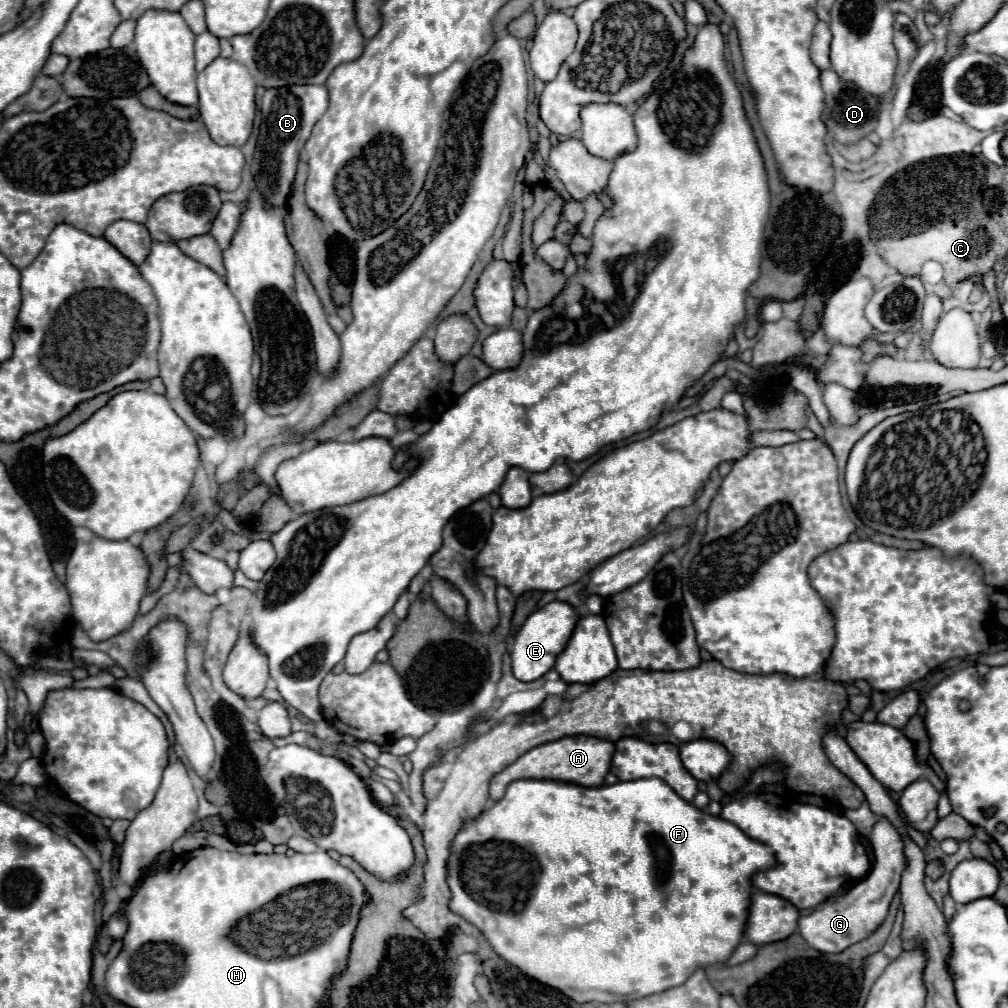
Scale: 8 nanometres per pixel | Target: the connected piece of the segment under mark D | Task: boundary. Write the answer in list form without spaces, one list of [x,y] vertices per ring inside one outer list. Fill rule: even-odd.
[[[832,69],[822,71],[820,81],[822,81],[824,95],[826,95],[826,109],[824,109],[822,119],[834,139],[838,139],[840,143],[854,143],[874,131],[878,123],[878,103],[880,103],[876,97],[864,93],[854,83],[842,81]]]

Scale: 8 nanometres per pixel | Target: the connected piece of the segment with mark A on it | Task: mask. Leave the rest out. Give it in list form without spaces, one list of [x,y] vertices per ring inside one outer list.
[[[576,735],[576,737],[562,737],[558,741],[544,743],[540,747],[530,749],[522,757],[518,757],[512,765],[508,765],[504,771],[492,777],[490,781],[490,799],[498,801],[508,783],[516,779],[552,779],[552,781],[564,781],[564,783],[576,783],[582,787],[598,787],[602,785],[608,769],[610,769],[610,759],[614,753],[614,743],[598,739],[598,737],[586,737],[586,735]]]

